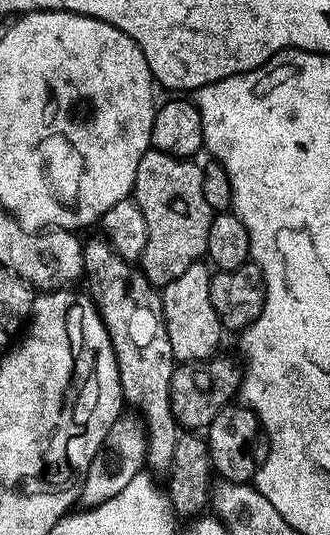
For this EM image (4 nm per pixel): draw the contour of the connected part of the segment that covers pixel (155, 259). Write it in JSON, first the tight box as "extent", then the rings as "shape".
{"extent":[133,148,200,289],"shape":[[[149,148],[138,163],[133,198],[140,205],[148,225],[148,241],[145,242],[144,251],[140,260],[140,269],[155,288],[161,289],[171,283],[176,277],[184,273],[200,255],[195,248],[190,247],[186,225],[190,221],[186,199],[180,195],[182,189],[175,177],[182,171],[182,179],[188,183],[199,176],[199,168],[194,167],[191,160],[183,160],[181,167],[177,158],[156,149]]]}

